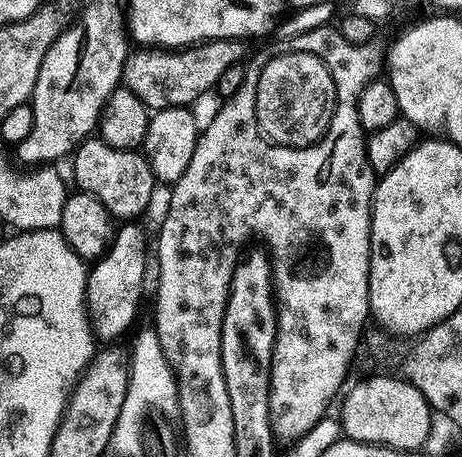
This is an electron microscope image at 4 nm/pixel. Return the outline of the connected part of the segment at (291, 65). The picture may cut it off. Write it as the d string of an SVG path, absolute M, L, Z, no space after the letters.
M310 50L289 52L269 59L259 70L255 118L260 133L276 145L315 150L327 142L335 118L339 118L339 78Z

